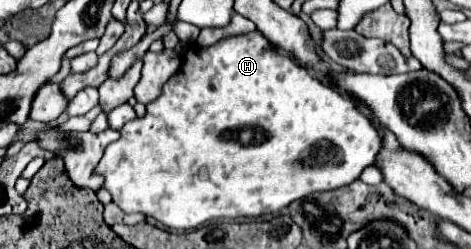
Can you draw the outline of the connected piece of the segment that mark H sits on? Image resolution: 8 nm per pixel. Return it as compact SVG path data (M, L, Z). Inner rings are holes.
M258 30L248 32L248 34L238 34L238 36L226 36L218 40L212 46L198 46L190 44L182 56L180 68L174 72L174 76L168 78L168 82L162 86L162 92L156 100L146 104L146 114L142 118L134 118L120 130L118 142L112 142L106 146L104 156L100 164L96 166L96 174L104 178L104 190L112 194L112 202L120 206L126 214L142 212L146 216L156 218L164 226L177 231L192 231L204 226L214 218L256 218L262 214L277 215L286 208L290 202L304 198L312 192L322 192L322 190L334 190L340 186L350 184L360 176L360 172L376 164L376 154L380 150L380 134L374 128L374 124L356 110L352 100L340 96L336 90L330 86L324 86L320 80L316 80L306 68L296 66L288 54L280 50L272 50L272 44L268 38L264 38ZM238 130L252 130L254 134L264 134L264 136L250 136L240 142L238 136L234 136Z

